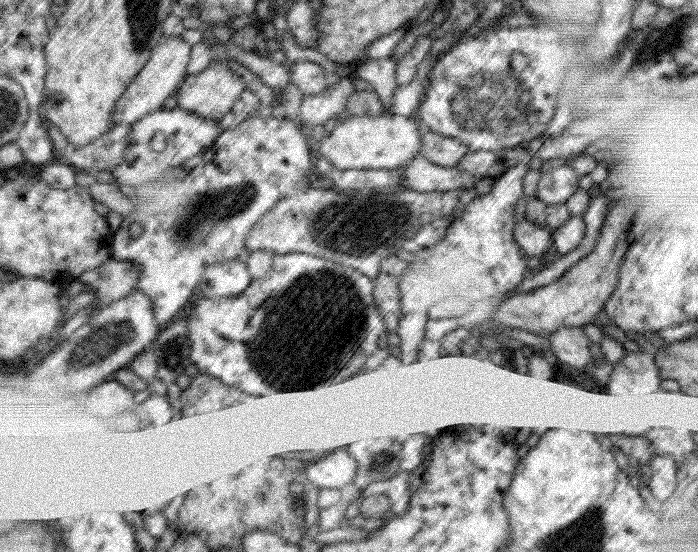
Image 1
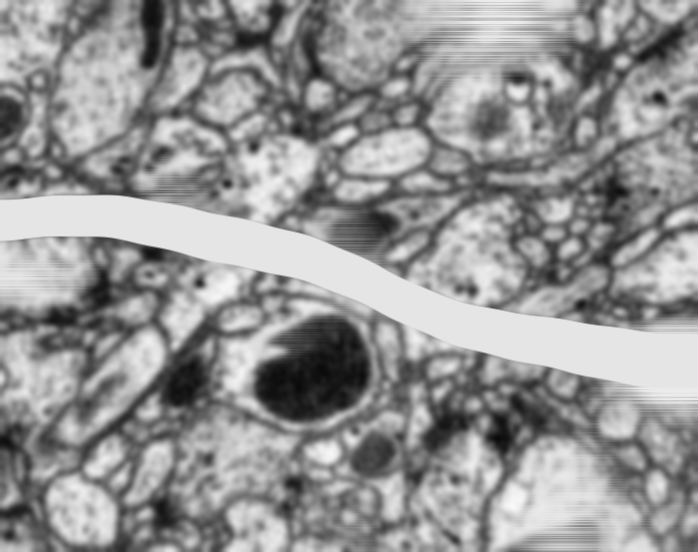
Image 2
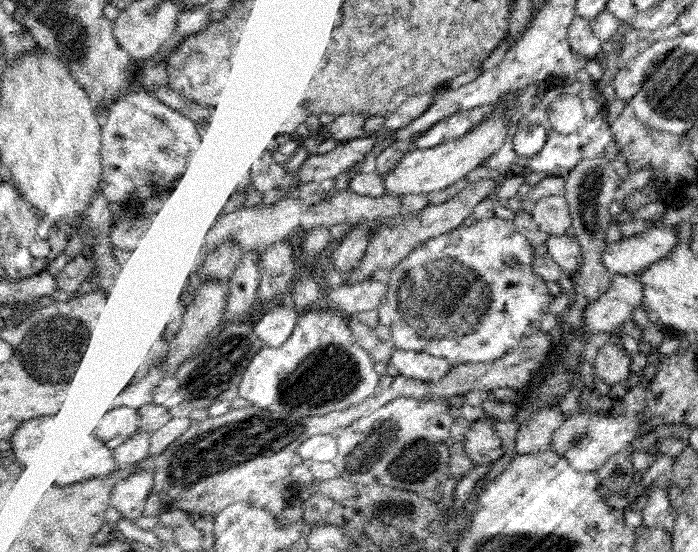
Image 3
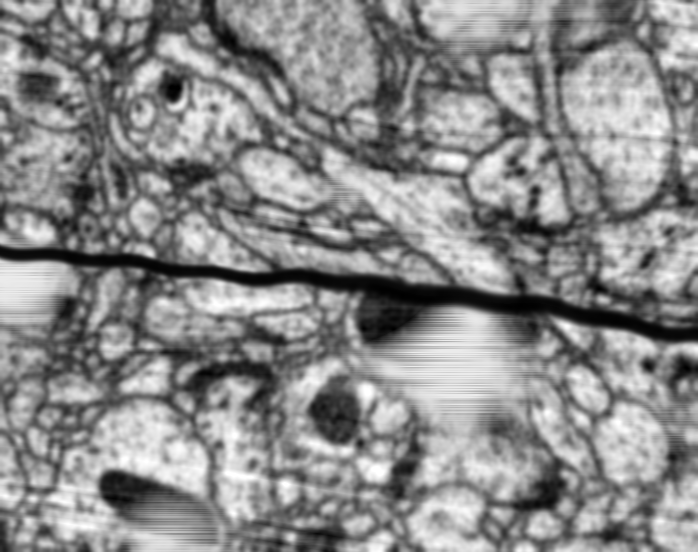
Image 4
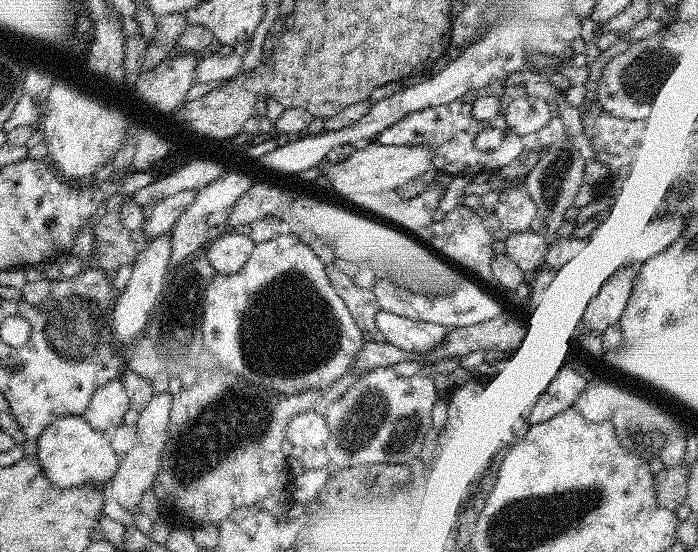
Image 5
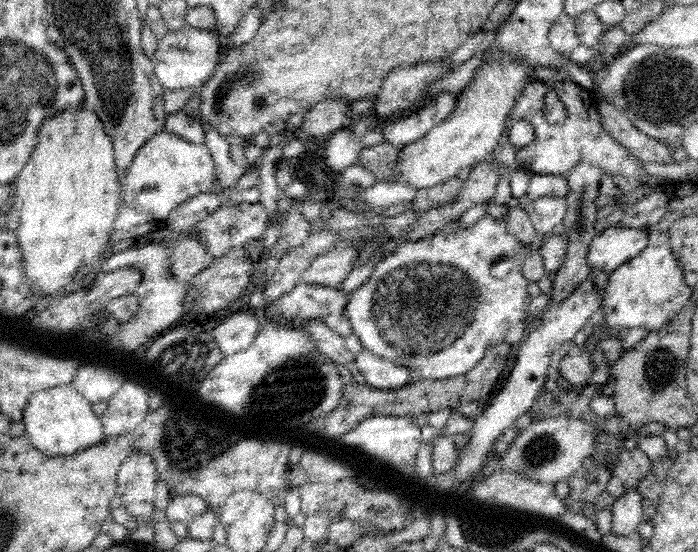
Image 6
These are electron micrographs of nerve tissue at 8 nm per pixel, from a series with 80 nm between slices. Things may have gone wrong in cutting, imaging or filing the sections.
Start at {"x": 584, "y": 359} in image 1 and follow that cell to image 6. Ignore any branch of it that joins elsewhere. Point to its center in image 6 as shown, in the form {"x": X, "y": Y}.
{"x": 576, "y": 368}

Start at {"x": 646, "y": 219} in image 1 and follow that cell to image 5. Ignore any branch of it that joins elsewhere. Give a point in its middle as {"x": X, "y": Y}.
{"x": 614, "y": 296}

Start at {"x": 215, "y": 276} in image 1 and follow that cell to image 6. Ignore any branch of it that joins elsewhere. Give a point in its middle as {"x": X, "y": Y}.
{"x": 237, "y": 333}

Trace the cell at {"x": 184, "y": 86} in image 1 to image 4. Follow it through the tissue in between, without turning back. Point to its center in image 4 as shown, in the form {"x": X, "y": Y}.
{"x": 470, "y": 122}

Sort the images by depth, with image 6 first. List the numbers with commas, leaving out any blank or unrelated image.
6, 3, 5, 4, 2, 1

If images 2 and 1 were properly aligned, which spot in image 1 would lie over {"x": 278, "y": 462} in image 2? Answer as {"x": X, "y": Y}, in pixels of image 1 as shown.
{"x": 282, "y": 490}

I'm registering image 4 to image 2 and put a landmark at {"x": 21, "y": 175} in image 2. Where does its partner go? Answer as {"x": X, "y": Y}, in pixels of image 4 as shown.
{"x": 690, "y": 206}

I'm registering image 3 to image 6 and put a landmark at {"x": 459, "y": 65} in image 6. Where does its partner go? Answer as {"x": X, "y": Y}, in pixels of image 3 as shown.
{"x": 473, "y": 85}

